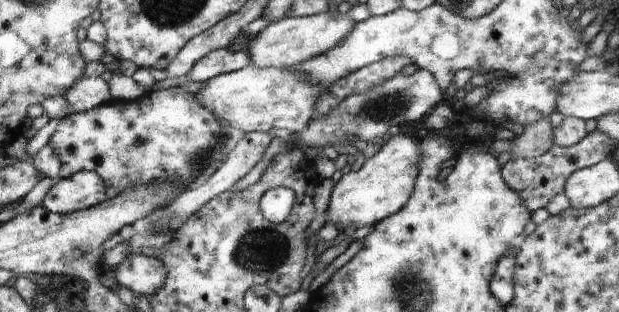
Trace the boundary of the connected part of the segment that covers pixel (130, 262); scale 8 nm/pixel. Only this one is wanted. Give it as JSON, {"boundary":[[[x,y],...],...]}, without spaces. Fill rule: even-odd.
{"boundary":[[[135,250],[119,265],[116,278],[136,295],[155,296],[167,286],[169,271],[160,257],[138,254]]]}

